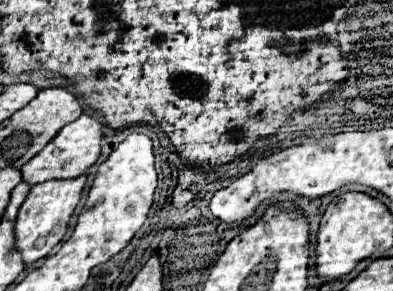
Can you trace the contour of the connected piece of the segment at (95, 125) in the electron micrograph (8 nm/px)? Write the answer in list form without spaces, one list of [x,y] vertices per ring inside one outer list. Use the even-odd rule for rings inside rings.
[[[82,114],[78,120],[64,126],[32,160],[22,166],[22,180],[30,184],[38,184],[50,178],[72,178],[84,174],[100,156],[102,142],[102,124],[88,114]]]

